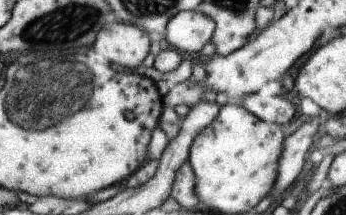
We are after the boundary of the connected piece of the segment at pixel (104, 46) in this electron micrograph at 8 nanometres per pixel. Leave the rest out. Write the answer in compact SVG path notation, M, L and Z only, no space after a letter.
M125 22L107 23L92 43L93 51L125 69L135 69L149 54L154 36Z

